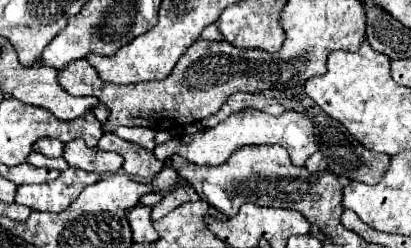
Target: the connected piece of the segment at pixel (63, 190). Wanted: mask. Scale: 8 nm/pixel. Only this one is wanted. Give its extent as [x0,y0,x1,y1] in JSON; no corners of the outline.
[16,169,100,213]

